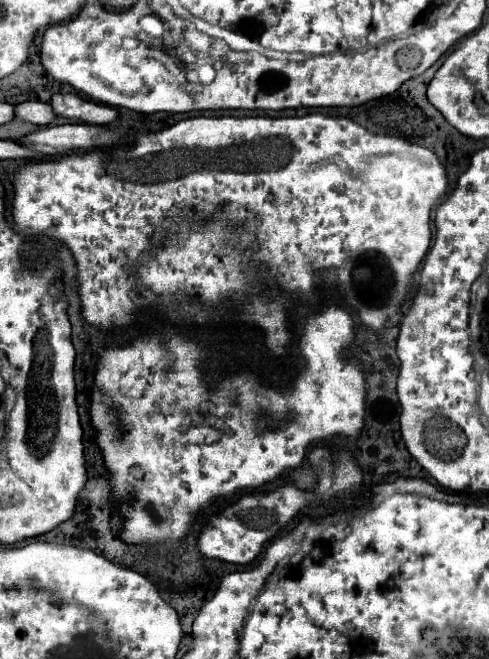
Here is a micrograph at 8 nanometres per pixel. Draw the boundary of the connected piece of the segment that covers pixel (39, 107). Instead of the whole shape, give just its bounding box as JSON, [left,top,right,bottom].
[16,102,56,126]

